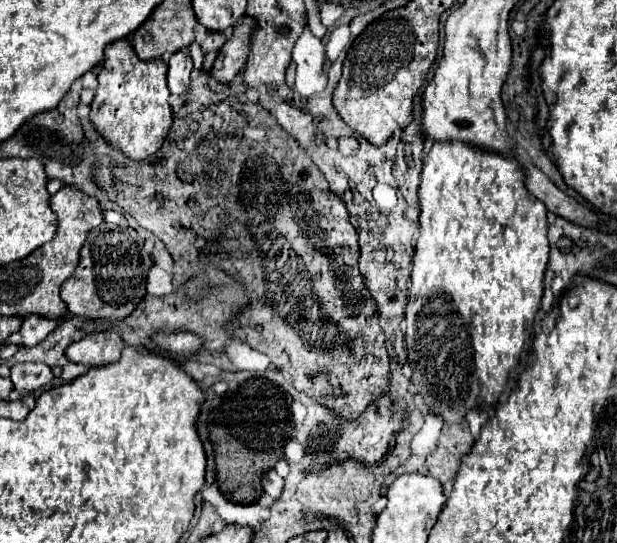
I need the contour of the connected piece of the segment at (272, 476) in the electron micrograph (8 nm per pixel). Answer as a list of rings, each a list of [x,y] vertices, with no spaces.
[[[270,468],[270,470],[266,470],[266,472],[262,474],[262,488],[264,488],[264,492],[268,492],[272,498],[280,498],[282,486],[284,486],[284,478],[280,478],[274,468]]]

